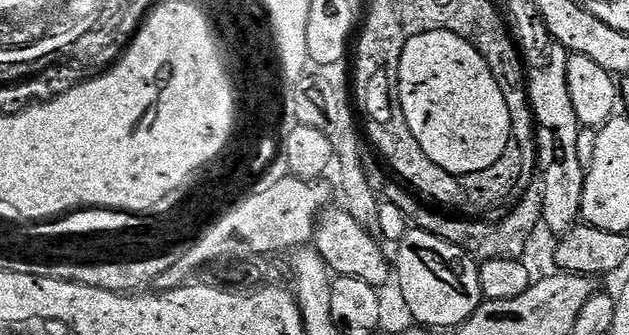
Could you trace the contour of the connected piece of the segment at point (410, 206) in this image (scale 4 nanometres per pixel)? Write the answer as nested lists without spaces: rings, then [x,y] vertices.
[[[368,150],[361,151],[361,162],[365,170],[365,176],[370,185],[370,190],[383,201],[394,204],[396,208],[409,220],[409,223],[422,231],[430,232],[439,239],[454,244],[459,250],[466,252],[471,258],[479,263],[489,262],[494,259],[518,260],[526,247],[526,240],[536,224],[543,219],[544,197],[539,181],[532,181],[532,184],[525,190],[518,204],[497,223],[468,222],[442,216],[425,206],[415,195],[412,195],[399,181],[396,181],[377,160],[377,157]]]

